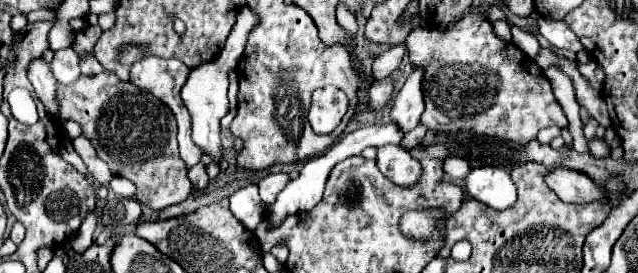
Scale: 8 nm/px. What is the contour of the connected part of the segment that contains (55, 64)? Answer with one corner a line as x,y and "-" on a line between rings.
63,48
55,52
55,58
51,60
51,72
55,80
63,86
69,86
75,82
75,78
81,76
79,70
79,56
73,48

